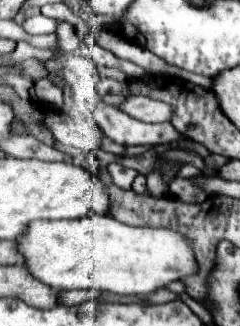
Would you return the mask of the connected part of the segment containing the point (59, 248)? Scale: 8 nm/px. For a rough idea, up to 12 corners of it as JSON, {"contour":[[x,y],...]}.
{"contour":[[104,214],[16,240],[54,290],[148,294],[198,268],[182,234]]}

